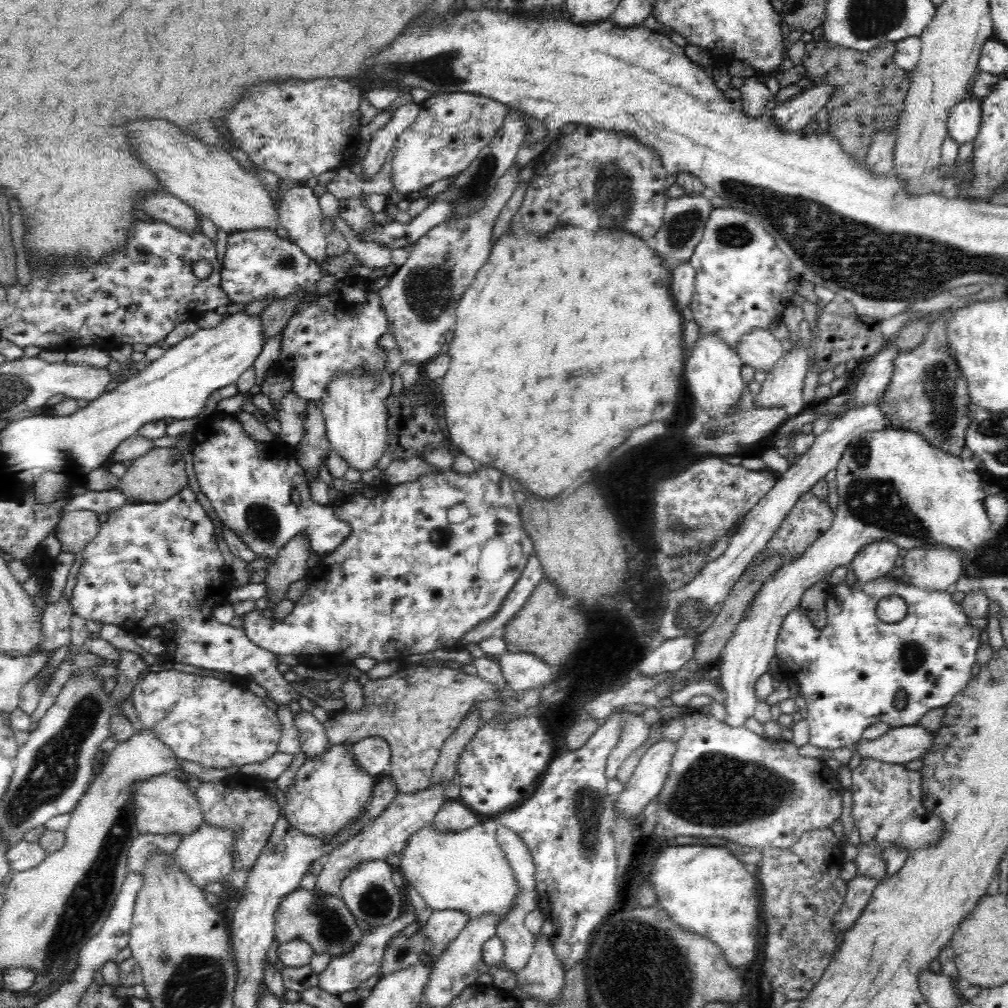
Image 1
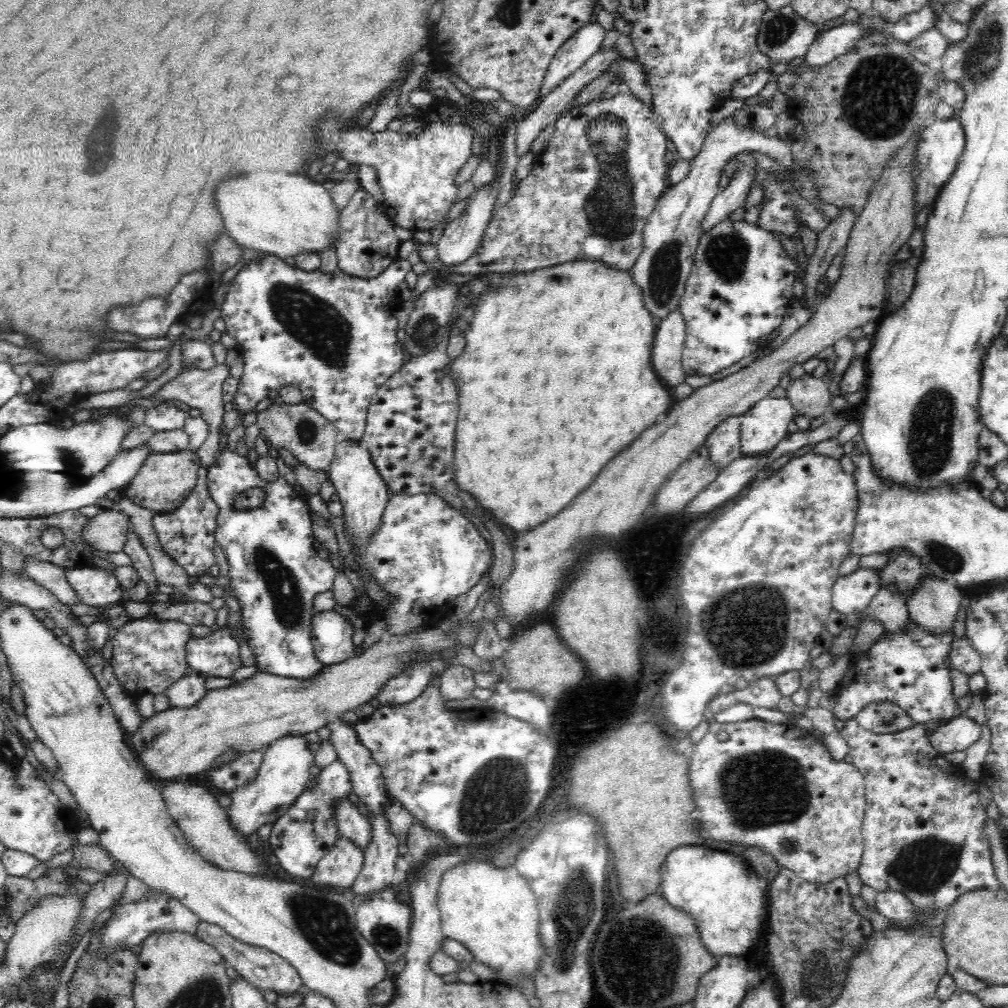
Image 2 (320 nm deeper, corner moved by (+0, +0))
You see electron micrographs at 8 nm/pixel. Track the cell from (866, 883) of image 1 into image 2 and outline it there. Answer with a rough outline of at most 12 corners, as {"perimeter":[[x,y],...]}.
{"perimeter":[[926,726],[838,735],[865,780],[859,877],[940,929],[1000,889],[976,782]]}

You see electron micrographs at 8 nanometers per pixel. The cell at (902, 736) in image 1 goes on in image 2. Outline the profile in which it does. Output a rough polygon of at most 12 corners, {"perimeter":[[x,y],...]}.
{"perimeter":[[964,714],[939,726],[929,743],[942,754],[968,750],[981,725]]}

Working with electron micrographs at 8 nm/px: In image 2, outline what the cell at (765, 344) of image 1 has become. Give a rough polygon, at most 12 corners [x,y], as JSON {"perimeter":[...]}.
{"perimeter":[[805,374],[791,381],[787,399],[813,420],[835,412],[824,378]]}

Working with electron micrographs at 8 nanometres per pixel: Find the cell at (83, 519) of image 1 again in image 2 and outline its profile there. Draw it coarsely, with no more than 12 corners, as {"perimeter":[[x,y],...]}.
{"perimeter":[[100,510],[83,539],[122,552],[130,531],[124,511]]}

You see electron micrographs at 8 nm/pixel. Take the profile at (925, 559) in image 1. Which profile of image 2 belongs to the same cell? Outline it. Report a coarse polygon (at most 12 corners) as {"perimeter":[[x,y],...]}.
{"perimeter":[[931,575],[909,596],[909,621],[951,634],[962,594]]}

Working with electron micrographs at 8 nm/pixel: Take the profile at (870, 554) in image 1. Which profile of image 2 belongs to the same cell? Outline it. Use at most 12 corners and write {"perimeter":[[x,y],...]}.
{"perimeter":[[858,568],[832,587],[833,610],[849,619],[878,592],[878,571]]}

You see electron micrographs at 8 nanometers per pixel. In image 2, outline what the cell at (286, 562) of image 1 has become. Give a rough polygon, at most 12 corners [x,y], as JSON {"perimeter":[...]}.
{"perimeter":[[308,403],[256,411],[268,448],[328,470],[338,431]]}

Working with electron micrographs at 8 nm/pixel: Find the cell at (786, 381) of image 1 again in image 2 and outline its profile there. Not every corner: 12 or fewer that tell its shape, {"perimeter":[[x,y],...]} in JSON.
{"perimeter":[[787,397],[740,419],[740,454],[767,455],[792,430]]}

